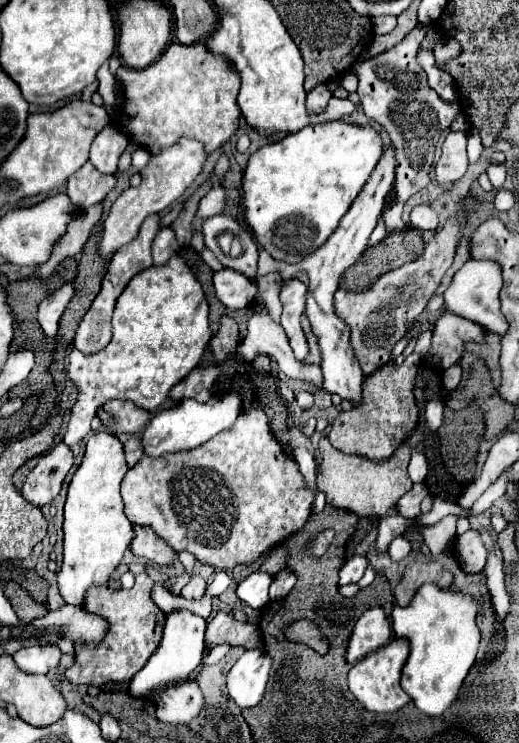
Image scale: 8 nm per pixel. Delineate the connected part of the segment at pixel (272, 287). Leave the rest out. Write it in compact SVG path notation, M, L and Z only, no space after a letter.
M269 273L269 275L261 277L257 283L259 297L265 301L267 311L271 315L271 319L275 319L275 323L279 323L279 317L281 317L281 303L279 303L281 285L283 285L283 279L279 273Z

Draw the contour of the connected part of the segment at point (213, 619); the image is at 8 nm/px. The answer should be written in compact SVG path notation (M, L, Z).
M219 611L207 619L205 649L211 651L217 645L230 647L242 645L246 648L263 647L259 626L253 623L235 621L229 613Z

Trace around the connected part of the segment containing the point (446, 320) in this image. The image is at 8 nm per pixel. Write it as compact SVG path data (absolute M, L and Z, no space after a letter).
M445 313L437 319L435 331L433 331L433 345L429 349L429 359L427 363L447 369L453 363L459 363L463 351L465 351L465 341L481 341L481 331L483 327L457 317L453 313Z

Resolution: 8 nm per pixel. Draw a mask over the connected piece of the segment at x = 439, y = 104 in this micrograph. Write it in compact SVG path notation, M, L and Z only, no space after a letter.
M413 29L399 45L395 45L389 51L383 51L363 63L357 65L355 75L359 79L357 95L361 97L361 107L365 115L377 123L381 123L389 137L391 143L397 151L397 175L395 175L395 193L397 193L397 205L381 213L381 219L387 227L387 233L391 231L415 230L420 233L423 241L430 241L436 231L423 231L408 226L405 221L401 221L401 211L403 203L423 187L431 183L431 163L433 163L433 153L435 145L441 137L443 131L451 127L455 117L463 111L459 101L443 101L429 85L423 69L417 65L417 49L419 41L423 41L425 31Z

